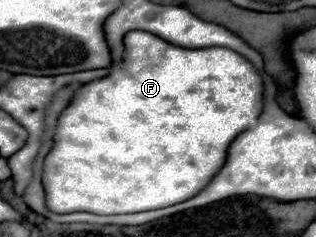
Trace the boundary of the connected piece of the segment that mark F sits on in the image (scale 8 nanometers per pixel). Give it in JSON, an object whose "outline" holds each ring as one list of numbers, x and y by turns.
{"outline":[[129,31,123,39,123,45,125,45,125,53,123,53,121,65,115,67,107,77,81,85,79,91,75,93,73,101,69,103,69,107,63,109,63,113,57,119,53,147,51,147,49,155,45,157,43,179,41,179,41,183,45,187,45,195,47,195,47,207,53,213,73,213,73,211,87,211,87,213,95,213,95,215,139,213,139,211,161,209,161,207,169,207,169,205,187,201,193,195,197,195,213,179,213,175,225,163,229,143,241,131,245,131,259,117,259,113,263,109,263,81,261,81,259,73,253,69,253,65,245,57,237,55,231,49,225,49,225,47,183,49,183,47,169,45,167,41,163,41,157,35,147,33,147,31]]}

